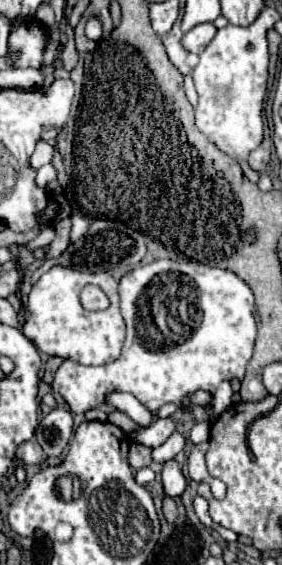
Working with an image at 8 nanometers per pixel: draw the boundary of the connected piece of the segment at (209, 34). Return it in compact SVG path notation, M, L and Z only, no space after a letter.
M200 23L184 35L182 45L192 53L202 53L206 49L206 45L212 41L212 37L216 35L216 31L218 29L212 23Z

